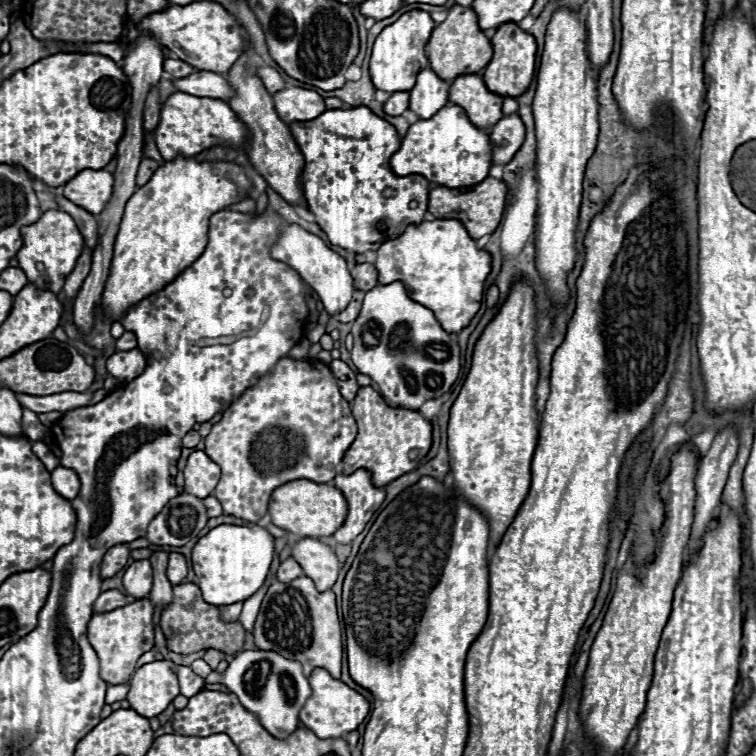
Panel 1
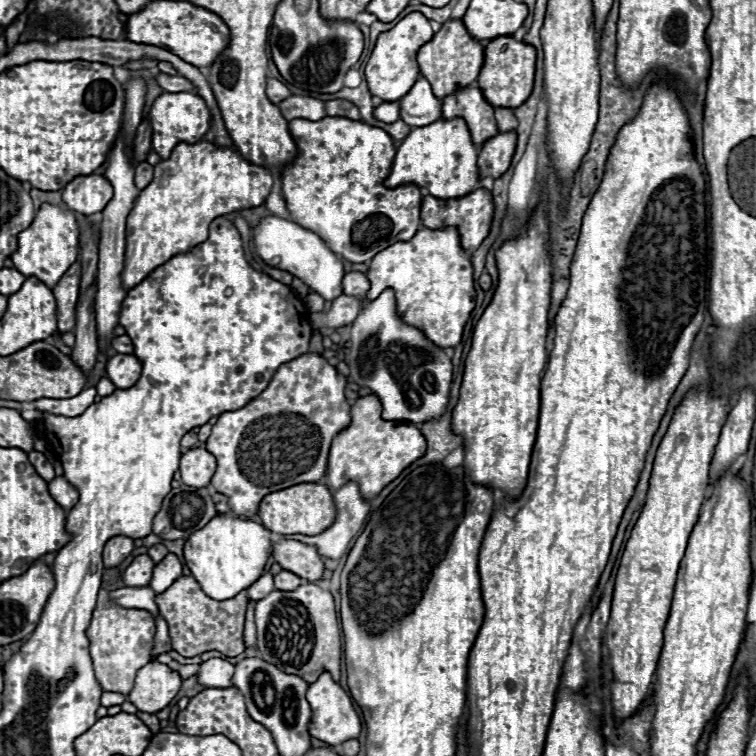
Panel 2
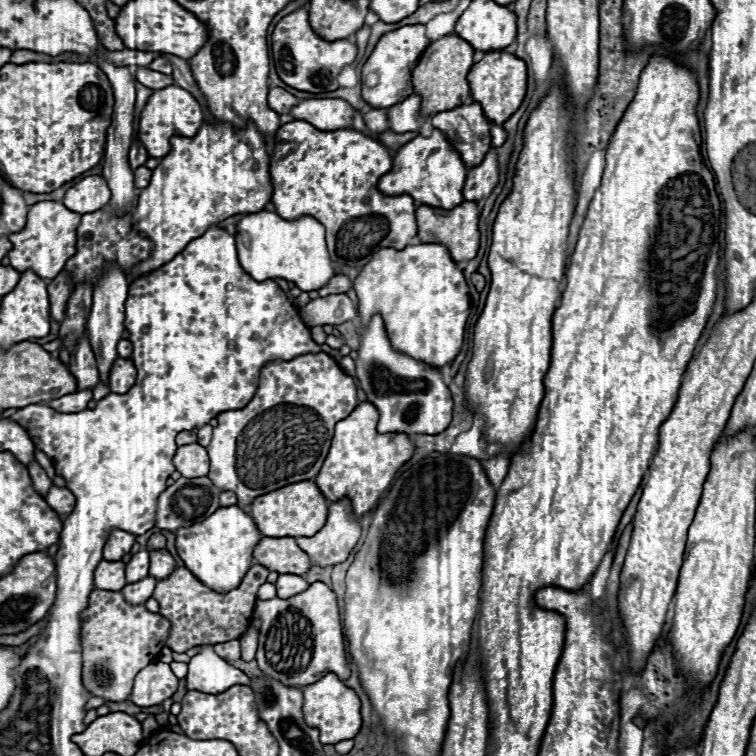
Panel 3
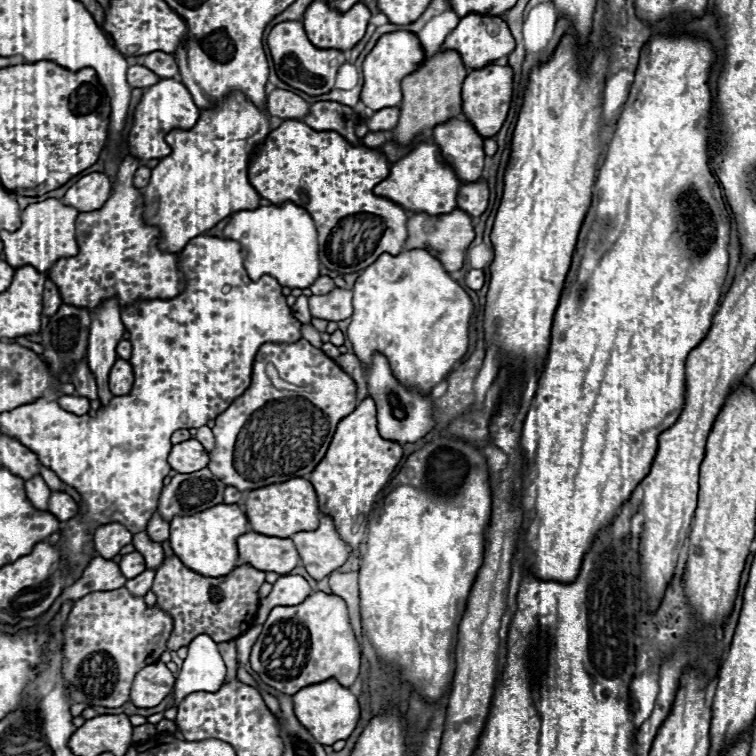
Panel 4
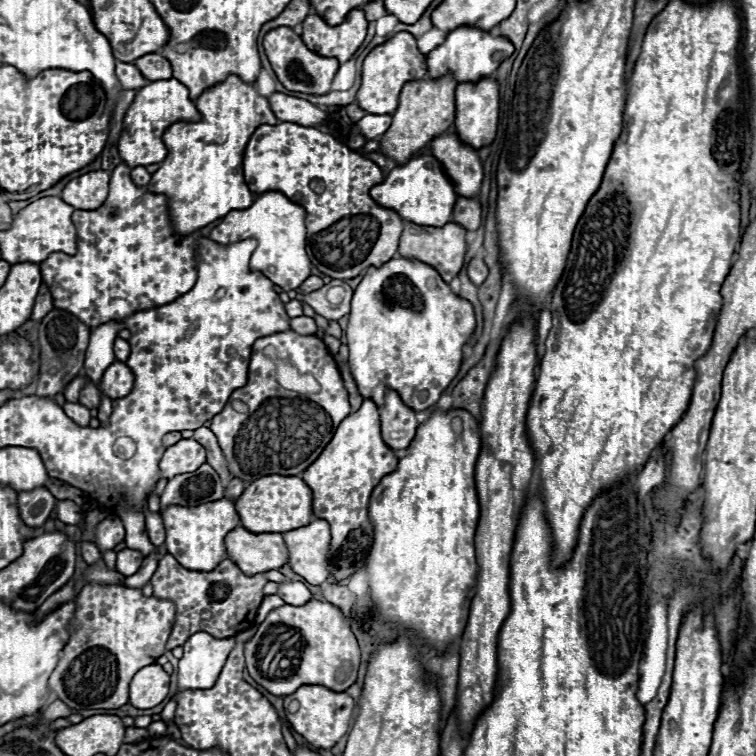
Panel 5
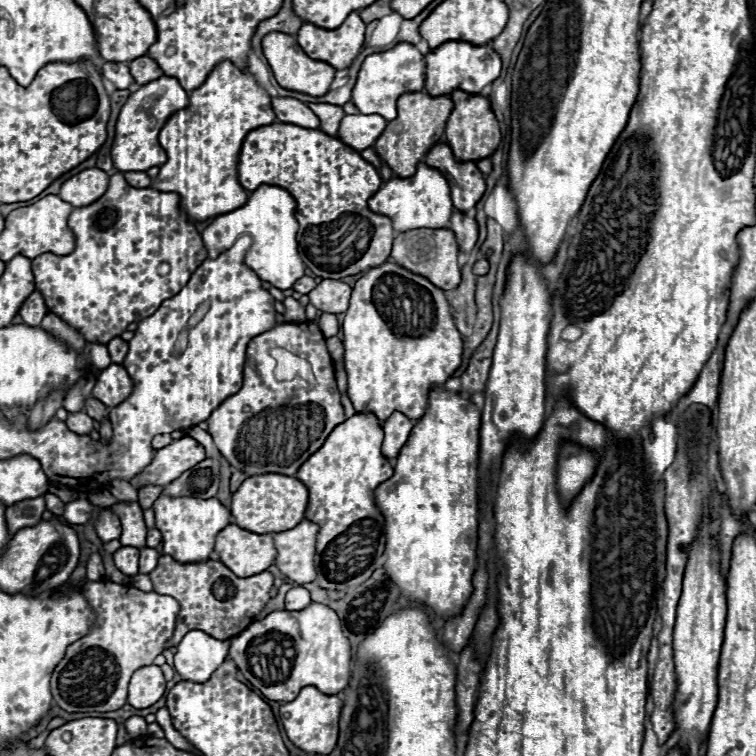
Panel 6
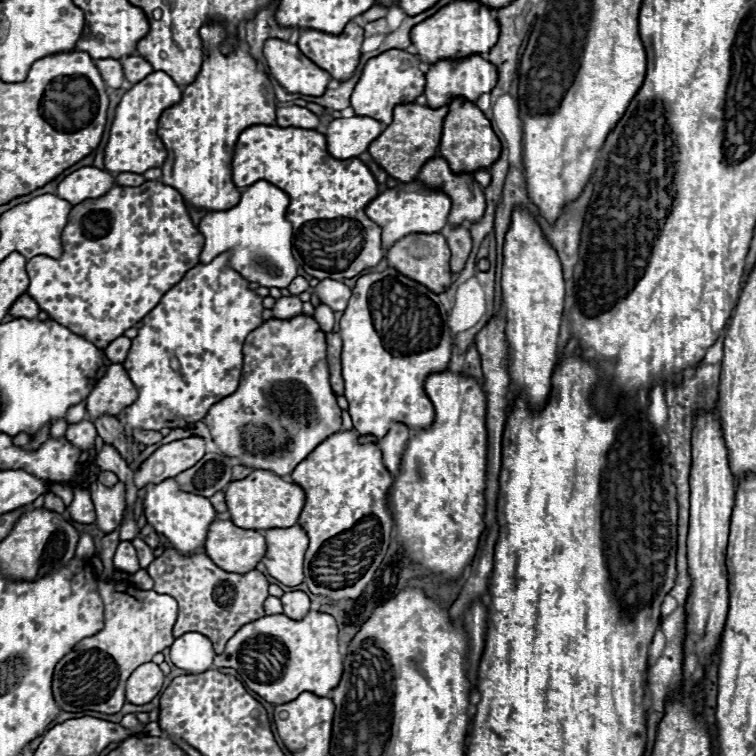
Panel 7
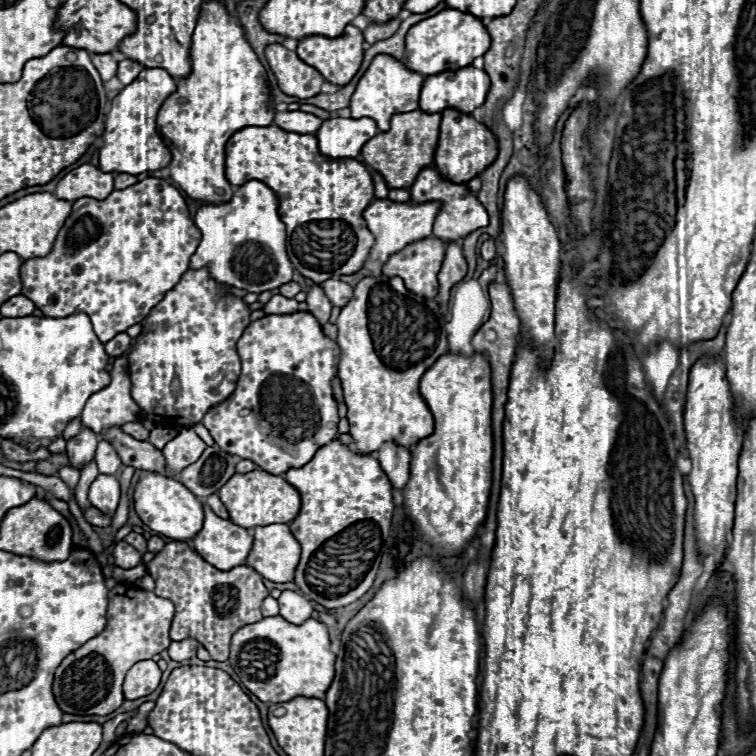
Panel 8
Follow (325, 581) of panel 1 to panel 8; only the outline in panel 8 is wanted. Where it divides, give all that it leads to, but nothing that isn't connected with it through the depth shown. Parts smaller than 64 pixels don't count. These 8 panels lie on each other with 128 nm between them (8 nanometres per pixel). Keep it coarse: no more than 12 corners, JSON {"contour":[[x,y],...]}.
{"contour":[[204,504],[194,550],[212,566],[244,566],[254,536]]}

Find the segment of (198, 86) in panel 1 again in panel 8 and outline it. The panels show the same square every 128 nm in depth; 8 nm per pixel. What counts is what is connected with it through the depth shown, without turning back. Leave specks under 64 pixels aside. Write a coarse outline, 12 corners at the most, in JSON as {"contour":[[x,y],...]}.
{"contour":[[90,54],[102,80],[116,76],[110,54]]}

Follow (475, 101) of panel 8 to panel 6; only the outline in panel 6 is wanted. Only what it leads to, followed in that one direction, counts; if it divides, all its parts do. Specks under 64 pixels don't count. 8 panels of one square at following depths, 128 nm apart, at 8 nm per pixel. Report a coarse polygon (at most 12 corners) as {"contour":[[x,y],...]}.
{"contour":[[450,40],[426,54],[426,90],[478,94],[500,76],[488,44]]}

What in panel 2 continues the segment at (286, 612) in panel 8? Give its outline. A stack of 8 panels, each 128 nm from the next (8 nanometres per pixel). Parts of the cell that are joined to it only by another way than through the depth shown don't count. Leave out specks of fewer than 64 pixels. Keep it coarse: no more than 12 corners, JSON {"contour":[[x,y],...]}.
{"contour":[[288,570],[274,576],[278,590],[296,590],[302,578]]}

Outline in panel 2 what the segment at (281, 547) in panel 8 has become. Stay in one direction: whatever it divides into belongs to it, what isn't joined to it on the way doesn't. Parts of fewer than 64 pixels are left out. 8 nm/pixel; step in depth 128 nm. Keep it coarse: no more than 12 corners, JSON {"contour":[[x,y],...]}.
{"contour":[[356,482],[332,496],[336,522],[316,536],[272,534],[316,546],[324,558],[342,558],[364,528],[370,500]]}

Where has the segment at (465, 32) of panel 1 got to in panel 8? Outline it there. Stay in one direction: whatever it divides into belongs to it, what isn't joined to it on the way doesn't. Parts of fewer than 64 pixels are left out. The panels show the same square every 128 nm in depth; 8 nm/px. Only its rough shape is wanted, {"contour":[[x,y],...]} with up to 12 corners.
{"contour":[[394,114],[362,148],[388,188],[434,162],[442,114]]}

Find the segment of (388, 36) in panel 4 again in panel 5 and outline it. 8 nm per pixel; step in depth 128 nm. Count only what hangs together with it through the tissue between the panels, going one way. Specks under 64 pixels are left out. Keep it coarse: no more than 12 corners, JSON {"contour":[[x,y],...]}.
{"contour":[[410,32],[376,46],[356,102],[370,114],[398,108],[410,80],[428,74]]}

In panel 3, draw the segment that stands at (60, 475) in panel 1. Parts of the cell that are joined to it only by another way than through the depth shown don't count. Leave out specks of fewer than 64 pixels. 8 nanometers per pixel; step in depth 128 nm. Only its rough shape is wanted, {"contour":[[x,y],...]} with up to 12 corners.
{"contour":[[52,486],[44,498],[62,516],[70,514],[76,498],[68,488]]}

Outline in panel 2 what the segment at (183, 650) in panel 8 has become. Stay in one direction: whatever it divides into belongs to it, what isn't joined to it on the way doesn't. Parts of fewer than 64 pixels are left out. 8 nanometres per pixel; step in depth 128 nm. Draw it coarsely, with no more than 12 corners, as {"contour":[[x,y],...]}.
{"contour":[[222,658],[202,662],[206,688],[230,688],[234,664]]}

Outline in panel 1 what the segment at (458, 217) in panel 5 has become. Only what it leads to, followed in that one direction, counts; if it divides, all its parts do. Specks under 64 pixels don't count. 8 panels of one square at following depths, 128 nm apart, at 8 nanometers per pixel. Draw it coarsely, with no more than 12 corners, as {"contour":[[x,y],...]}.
{"contour":[[518,114],[502,116],[492,126],[494,164],[506,164],[524,142]]}

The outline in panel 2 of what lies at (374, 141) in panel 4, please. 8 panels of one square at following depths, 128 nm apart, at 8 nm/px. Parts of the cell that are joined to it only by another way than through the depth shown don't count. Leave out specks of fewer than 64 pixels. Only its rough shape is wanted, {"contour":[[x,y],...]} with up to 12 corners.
{"contour":[[400,100],[384,102],[374,108],[374,116],[382,122],[400,118]]}

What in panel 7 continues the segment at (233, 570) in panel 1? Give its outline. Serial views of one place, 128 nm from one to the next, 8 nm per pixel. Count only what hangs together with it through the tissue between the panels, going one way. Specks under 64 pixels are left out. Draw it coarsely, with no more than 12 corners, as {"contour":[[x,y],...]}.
{"contour":[[172,478],[148,484],[144,514],[184,556],[204,548],[216,510]]}

